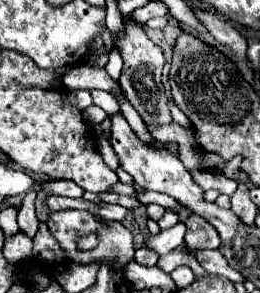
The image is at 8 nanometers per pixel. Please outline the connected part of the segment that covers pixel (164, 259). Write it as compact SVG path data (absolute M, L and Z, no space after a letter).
M174 250L174 252L168 252L168 254L160 256L160 258L158 258L158 268L160 268L162 272L170 274L174 268L182 266L182 262L186 262L186 266L190 266L196 276L204 274L204 268L196 262L194 254L188 254L188 252L184 252L184 250Z

